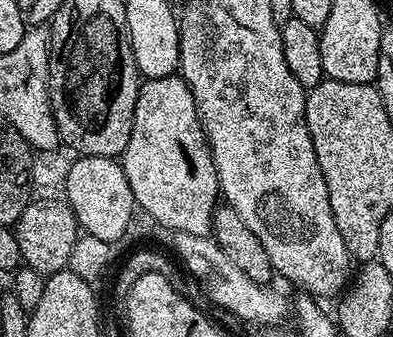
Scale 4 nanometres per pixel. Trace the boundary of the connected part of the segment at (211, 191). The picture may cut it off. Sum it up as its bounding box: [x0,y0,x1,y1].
[120,76,220,234]

